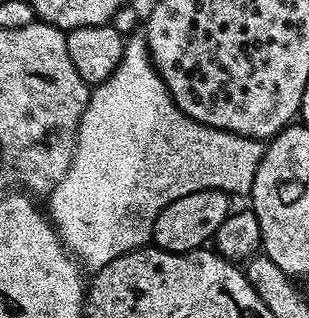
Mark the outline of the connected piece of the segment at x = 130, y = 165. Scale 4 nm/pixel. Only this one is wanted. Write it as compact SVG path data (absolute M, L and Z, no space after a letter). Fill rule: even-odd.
M133 33L124 40L124 52L114 69L114 73L110 73L110 77L106 81L95 84L91 88L88 104L82 113L82 121L76 134L76 152L72 158L72 164L66 173L66 177L62 177L62 181L58 181L58 185L53 189L52 194L47 196L46 203L48 203L48 207L46 206L46 211L51 218L53 227L56 228L56 234L59 235L60 242L68 248L69 252L85 268L99 269L126 253L139 251L140 248L149 246L152 243L154 221L158 217L158 213L162 213L162 209L166 209L166 205L170 205L170 201L178 201L178 197L186 197L186 193L194 193L195 191L231 192L233 190L231 179L235 175L251 177L254 173L258 173L258 165L264 156L264 149L265 144L259 139L242 137L229 131L207 127L198 121L194 121L186 113L182 113L182 109L178 109L178 105L172 100L170 89L164 84L160 74L157 73L156 66L152 64L152 58L148 55L147 38L143 34Z

